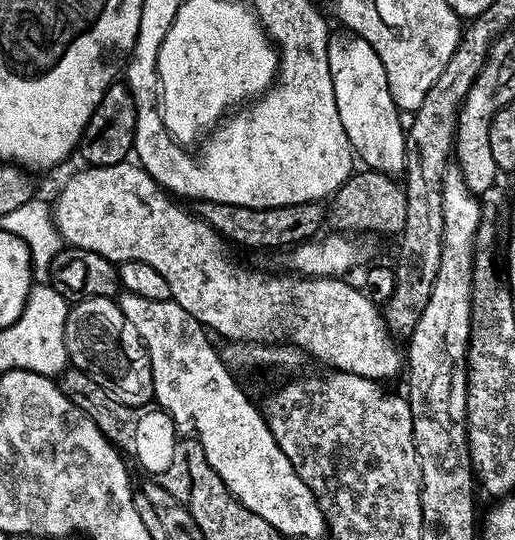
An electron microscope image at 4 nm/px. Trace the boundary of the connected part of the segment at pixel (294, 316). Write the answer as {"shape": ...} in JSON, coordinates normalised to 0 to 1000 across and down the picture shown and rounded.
{"shape":[[[249,296],[235,304],[219,304],[217,307],[181,307],[161,311],[155,322],[146,322],[122,344],[122,354],[103,369],[103,398],[107,419],[115,426],[117,437],[132,457],[150,463],[171,463],[173,467],[188,467],[188,474],[204,474],[219,487],[249,485],[250,481],[274,481],[274,489],[291,489],[303,504],[313,504],[313,511],[320,511],[320,520],[328,526],[328,541],[332,543],[332,557],[351,563],[351,570],[359,570],[359,578],[367,578],[367,585],[375,585],[404,613],[427,619],[433,626],[450,626],[456,633],[480,633],[478,637],[534,637],[540,626],[565,624],[563,630],[590,657],[606,656],[612,663],[621,663],[627,670],[643,676],[641,683],[650,689],[668,693],[691,693],[693,696],[709,696],[730,704],[746,704],[744,700],[777,698],[779,687],[786,678],[786,656],[779,646],[777,635],[765,619],[751,609],[751,594],[744,591],[738,569],[717,557],[705,544],[703,535],[695,528],[680,530],[672,513],[662,515],[590,515],[573,511],[565,515],[548,515],[542,507],[509,507],[503,500],[485,500],[480,493],[470,493],[464,485],[449,480],[443,450],[423,433],[416,422],[396,411],[384,396],[363,389],[346,372],[334,367],[326,354],[318,352],[309,339],[297,333],[297,326],[289,326],[289,319],[260,298]]]}

